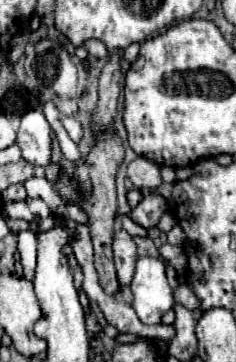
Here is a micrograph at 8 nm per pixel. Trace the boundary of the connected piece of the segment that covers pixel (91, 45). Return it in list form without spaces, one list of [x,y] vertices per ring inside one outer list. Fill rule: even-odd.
[[[88,39],[88,43],[84,43],[84,47],[88,49],[90,57],[104,59],[104,57],[108,55],[108,49],[106,49],[106,45],[104,45],[102,41],[98,41],[98,39]]]

